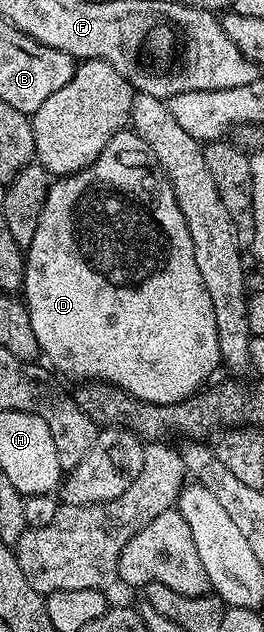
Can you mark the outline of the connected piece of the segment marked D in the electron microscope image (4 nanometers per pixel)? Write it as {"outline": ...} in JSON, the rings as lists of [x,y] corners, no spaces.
{"outline":[[[134,130],[119,132],[88,168],[71,176],[60,176],[48,187],[31,244],[25,249],[21,296],[29,310],[29,322],[33,322],[33,334],[37,334],[40,353],[51,359],[50,367],[56,373],[76,376],[79,382],[103,381],[133,394],[146,404],[175,404],[198,393],[208,383],[206,380],[215,367],[220,367],[217,318],[213,318],[213,302],[209,302],[209,290],[205,290],[201,270],[197,270],[197,258],[193,258],[193,238],[189,238],[185,214],[181,214],[167,173]]]}

